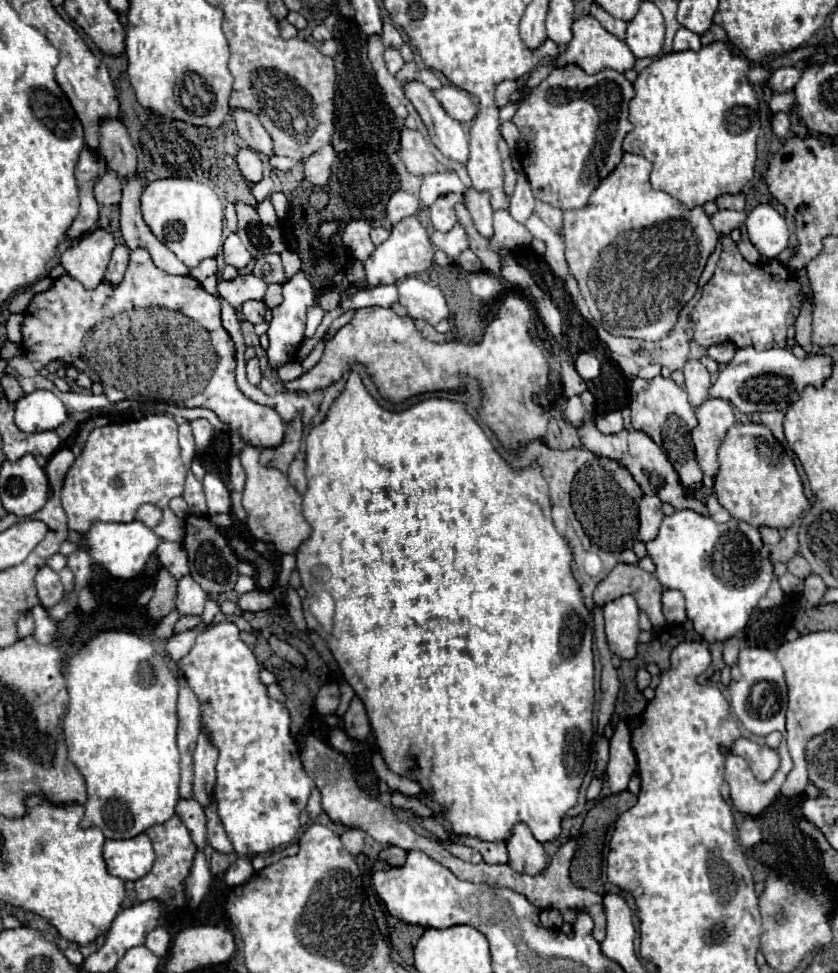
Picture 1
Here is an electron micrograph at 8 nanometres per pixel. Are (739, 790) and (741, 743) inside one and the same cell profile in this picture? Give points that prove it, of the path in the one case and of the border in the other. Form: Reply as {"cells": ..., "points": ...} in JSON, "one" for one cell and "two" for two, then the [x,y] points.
{"cells":"two","points":[[731,747],[734,754],[744,757],[749,762],[751,773],[760,782],[769,782],[778,771],[780,754],[777,749]]}

